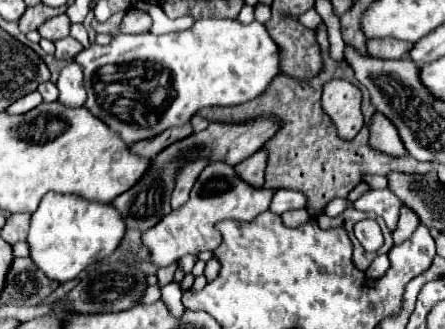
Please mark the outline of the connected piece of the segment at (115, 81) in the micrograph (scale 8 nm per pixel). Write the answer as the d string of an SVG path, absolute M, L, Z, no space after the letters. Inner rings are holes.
M230 18L196 20L196 24L194 24L192 28L182 30L182 32L176 32L176 34L162 34L162 36L154 36L154 34L138 34L138 36L118 34L108 46L92 44L90 48L82 50L82 52L76 56L76 62L82 64L82 68L84 68L84 86L86 86L86 92L88 92L86 108L88 108L94 116L98 116L100 120L104 120L112 130L120 132L120 136L122 136L128 144L136 144L136 142L140 142L140 140L144 140L144 138L152 138L152 136L156 136L158 132L164 132L166 128L172 128L172 126L184 126L200 108L206 108L206 106L236 106L236 104L254 100L254 98L258 98L258 96L268 88L268 84L282 72L282 70L280 70L280 48L278 48L278 44L270 38L270 34L266 32L266 26L260 24L260 22L240 24L238 20L230 20Z

